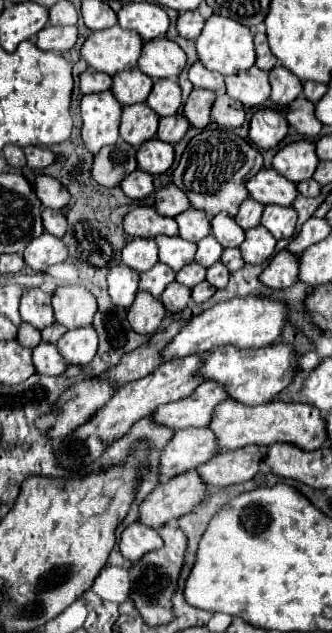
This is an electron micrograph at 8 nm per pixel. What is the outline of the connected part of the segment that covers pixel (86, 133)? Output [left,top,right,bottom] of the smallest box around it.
[80,91,122,155]

